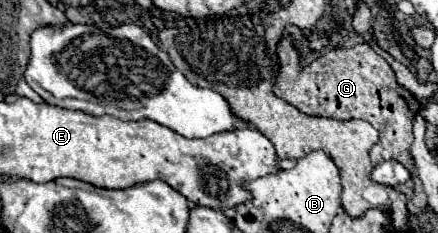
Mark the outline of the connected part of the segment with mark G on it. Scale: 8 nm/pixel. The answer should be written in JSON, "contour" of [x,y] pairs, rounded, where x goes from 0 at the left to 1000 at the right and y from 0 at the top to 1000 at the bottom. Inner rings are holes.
{"contour":[[[646,159],[637,202],[637,330],[628,408],[669,442],[701,494],[756,502],[756,511],[833,511],[865,562],[865,605],[847,631],[847,682],[856,708],[879,691],[911,691],[925,717],[943,717],[938,614],[943,614],[943,502],[957,485],[957,433],[906,356],[888,270],[861,236],[838,185],[801,210],[756,210],[701,283],[687,279],[683,219],[664,159]]]}

